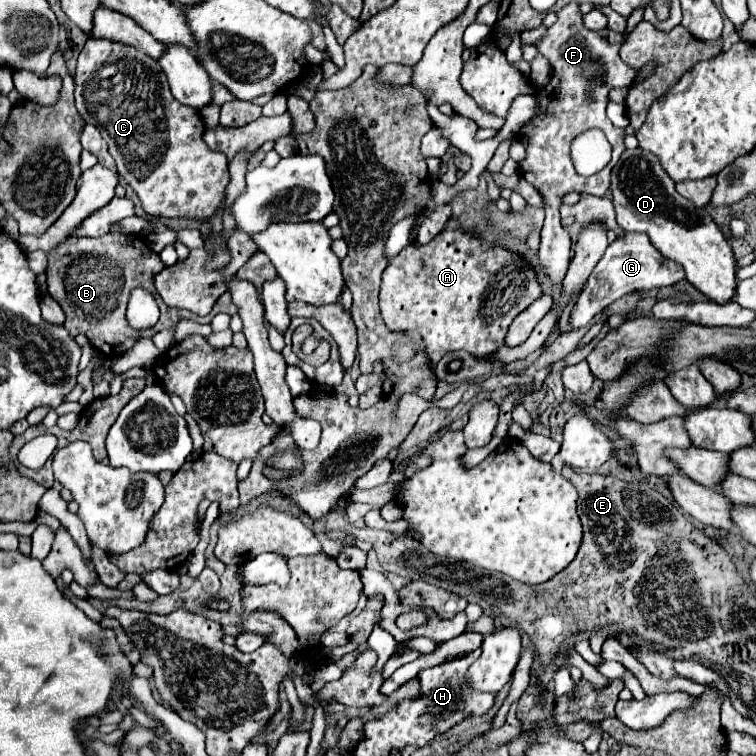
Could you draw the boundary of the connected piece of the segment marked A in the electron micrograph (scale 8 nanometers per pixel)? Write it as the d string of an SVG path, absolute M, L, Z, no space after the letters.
M444 230L428 244L412 244L400 252L396 262L390 262L382 272L380 314L384 324L396 332L420 332L430 368L436 368L446 352L466 350L474 356L496 352L504 344L504 334L510 322L530 302L540 298L542 290L536 284L532 268L514 252L488 248L466 230Z

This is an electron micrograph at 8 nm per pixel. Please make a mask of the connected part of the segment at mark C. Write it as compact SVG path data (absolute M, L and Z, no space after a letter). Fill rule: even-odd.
M88 38L76 64L74 74L76 108L86 124L94 124L102 138L108 142L108 150L116 160L118 174L140 196L142 206L152 216L190 216L212 220L212 232L218 236L222 222L218 216L224 190L228 186L228 160L220 152L208 150L202 142L204 122L198 110L184 106L172 98L168 82L158 62L144 52L132 50L120 42L108 42L100 38Z

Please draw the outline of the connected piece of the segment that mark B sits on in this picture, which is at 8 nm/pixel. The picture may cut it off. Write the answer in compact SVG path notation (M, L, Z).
M72 236L72 238L68 238L68 242L64 242L64 246L60 246L60 250L56 250L56 254L50 254L48 268L46 268L48 292L52 298L56 298L56 302L60 302L60 306L66 314L64 328L72 334L72 338L76 338L78 334L86 334L88 340L92 340L92 346L98 352L106 354L108 358L116 358L116 356L124 354L140 338L152 338L156 332L170 328L178 318L190 318L200 324L209 324L218 312L228 312L230 316L238 314L238 306L232 302L230 290L226 290L216 300L214 310L203 317L194 316L186 310L168 308L160 300L158 302L158 306L160 306L158 324L150 330L134 330L128 326L128 320L126 320L128 298L134 288L144 288L156 298L158 294L152 286L152 276L156 272L164 270L166 266L162 264L160 256L148 246L148 242L132 240L132 236L126 236L126 238L122 236L118 242L114 242L112 250L108 250L108 254L104 254L104 260L94 260L96 254L92 254L92 252L94 250L90 246L90 238Z

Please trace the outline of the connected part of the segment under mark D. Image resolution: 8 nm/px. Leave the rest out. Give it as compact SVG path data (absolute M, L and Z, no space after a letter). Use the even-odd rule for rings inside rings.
M624 150L610 174L610 194L616 220L626 232L642 232L662 252L662 256L678 262L690 284L716 304L726 304L736 292L736 262L732 264L732 248L720 228L704 208L696 208L680 196L672 178L664 172L658 158L646 150Z

